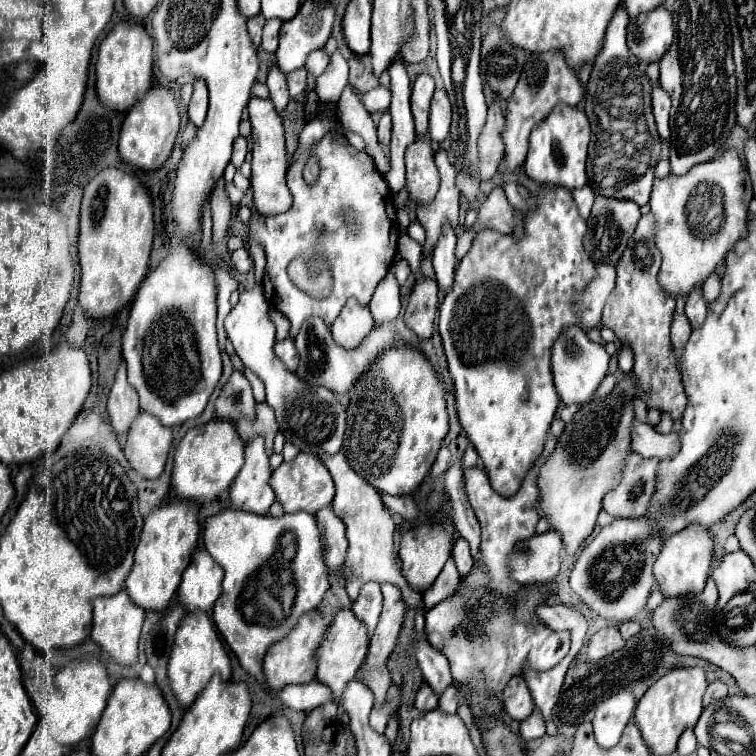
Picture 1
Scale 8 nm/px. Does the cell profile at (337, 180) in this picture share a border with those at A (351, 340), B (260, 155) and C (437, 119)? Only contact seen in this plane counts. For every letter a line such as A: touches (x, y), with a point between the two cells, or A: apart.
A: touches (343, 307)
B: touches (290, 195)
C: apart

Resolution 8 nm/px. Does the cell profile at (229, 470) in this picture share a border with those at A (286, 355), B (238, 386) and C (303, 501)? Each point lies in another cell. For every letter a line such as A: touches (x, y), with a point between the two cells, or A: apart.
A: apart
B: touches (225, 419)
C: apart

